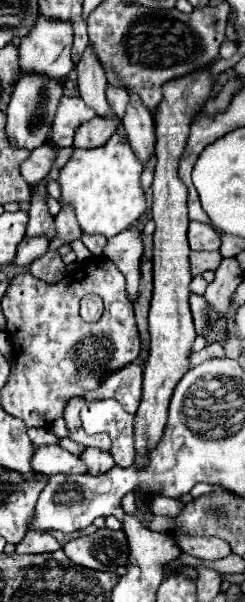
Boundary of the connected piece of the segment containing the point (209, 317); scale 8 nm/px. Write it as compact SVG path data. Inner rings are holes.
M189 295L189 305L191 305L191 313L193 313L197 333L203 335L207 339L207 343L221 341L223 331L225 331L225 319L221 319L221 323L219 323L217 315L209 309L205 299L199 295Z

